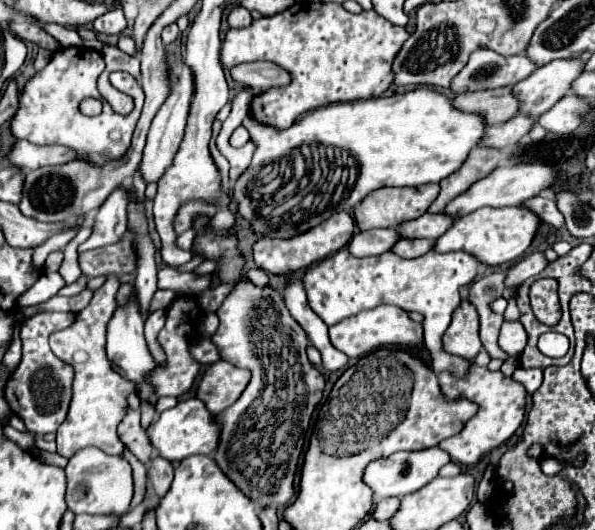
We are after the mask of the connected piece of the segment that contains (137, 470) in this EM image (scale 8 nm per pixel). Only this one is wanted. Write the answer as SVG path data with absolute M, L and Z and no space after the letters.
M124 449L123 457L132 467L134 481L134 495L130 504L130 509L139 505L146 494L147 470L145 466L127 449Z

